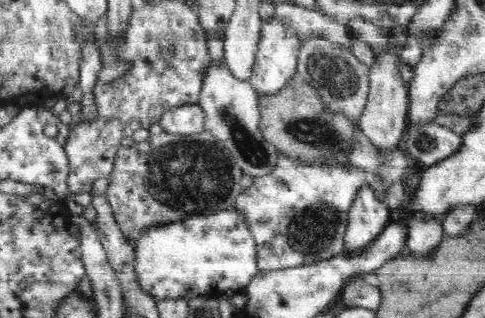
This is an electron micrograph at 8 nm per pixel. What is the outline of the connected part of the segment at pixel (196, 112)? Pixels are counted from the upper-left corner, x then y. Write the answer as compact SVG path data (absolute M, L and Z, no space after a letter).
M198 104L180 106L165 112L158 123L169 134L200 133L205 126L205 113Z

